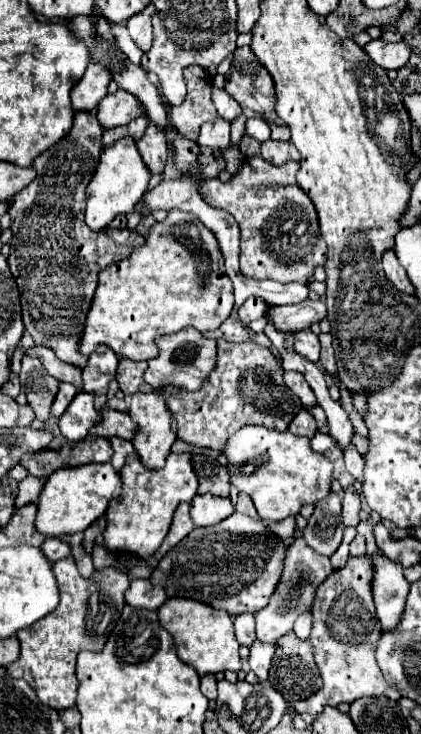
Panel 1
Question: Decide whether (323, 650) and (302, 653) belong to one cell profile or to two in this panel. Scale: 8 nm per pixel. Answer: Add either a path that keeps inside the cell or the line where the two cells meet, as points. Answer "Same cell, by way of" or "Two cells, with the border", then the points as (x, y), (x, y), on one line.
Two cells, with the border (292, 706), (295, 702), (303, 701), (314, 695), (323, 685), (318, 666), (316, 665), (314, 650), (309, 640)

